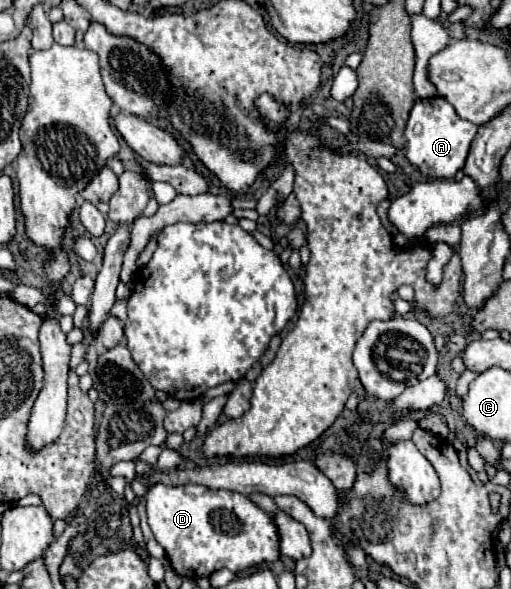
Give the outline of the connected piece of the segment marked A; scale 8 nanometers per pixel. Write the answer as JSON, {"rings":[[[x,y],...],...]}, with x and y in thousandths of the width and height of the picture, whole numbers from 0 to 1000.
{"rings":[[[861,163],[818,170],[802,190],[795,211],[795,265],[806,282],[814,282],[826,299],[838,302],[888,302],[904,289],[924,234],[932,231],[932,214],[920,204],[908,204],[892,187]]]}

